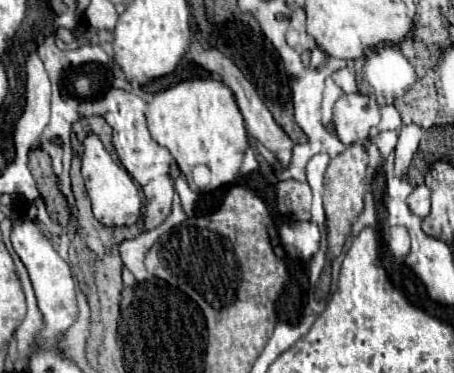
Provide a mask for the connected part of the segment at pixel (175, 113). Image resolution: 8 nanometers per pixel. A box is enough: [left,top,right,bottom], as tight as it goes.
[147,78,249,190]

